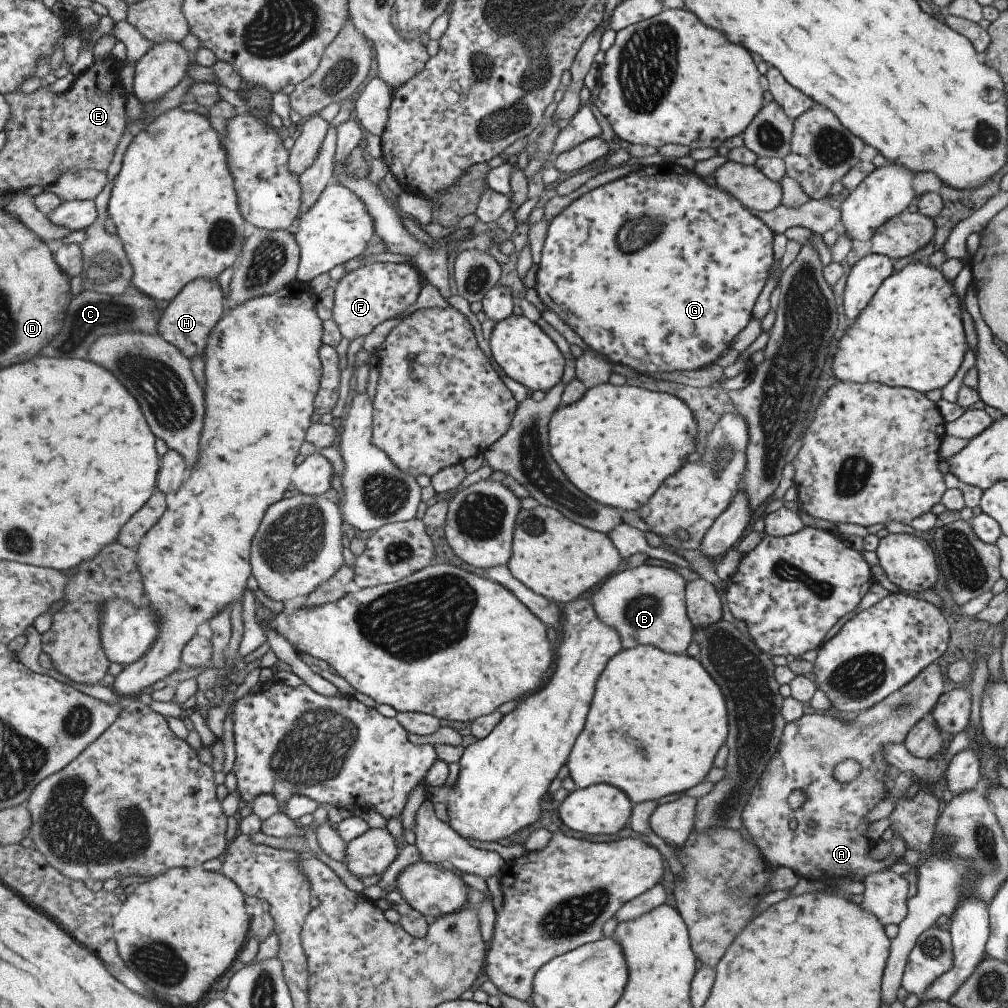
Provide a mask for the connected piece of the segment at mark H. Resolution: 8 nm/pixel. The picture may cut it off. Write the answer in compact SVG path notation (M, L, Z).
M199 277L190 280L164 308L158 320L158 335L176 346L190 362L195 355L202 356L206 338L225 312L224 308L221 288L215 279Z

